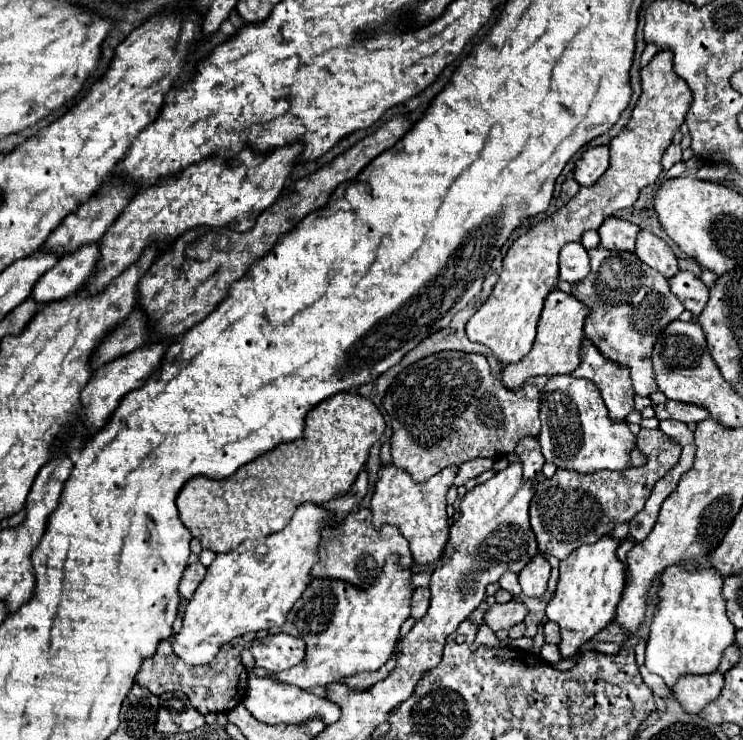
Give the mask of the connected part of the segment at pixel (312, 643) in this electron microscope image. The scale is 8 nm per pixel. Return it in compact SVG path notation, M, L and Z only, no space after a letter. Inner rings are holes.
M389 557L383 565L383 573L375 577L375 585L367 589L355 589L353 585L347 585L347 581L331 581L331 579L313 579L299 601L291 607L291 613L287 613L287 621L281 627L281 631L289 635L297 635L307 643L307 655L305 661L297 667L277 673L277 679L301 689L309 687L325 687L329 683L341 681L341 677L355 675L361 671L377 671L385 661L391 657L397 641L399 641L399 629L403 621L411 615L411 595L413 595L413 583L411 583L413 571L411 567L403 567L399 563L399 557Z

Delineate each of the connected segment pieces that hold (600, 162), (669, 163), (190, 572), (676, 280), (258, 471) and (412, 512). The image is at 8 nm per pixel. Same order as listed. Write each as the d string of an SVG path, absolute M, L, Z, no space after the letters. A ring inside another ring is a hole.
M589 147L577 161L573 175L579 185L593 185L609 167L609 149L607 147Z
M671 143L671 145L665 149L665 153L663 153L661 165L663 165L665 171L669 171L677 161L681 161L681 147L675 145L675 143Z
M193 563L185 569L183 577L181 577L181 583L179 583L179 593L189 599L193 595L193 591L197 589L197 585L203 581L205 577L205 567L201 563Z
M677 271L675 277L669 279L669 287L671 293L685 305L685 309L693 313L693 317L703 311L709 299L709 289L691 271Z
M337 393L307 413L303 439L275 447L239 467L227 479L193 477L177 497L183 525L201 541L203 549L227 553L243 541L263 539L281 531L303 503L325 503L351 489L363 469L369 449L385 431L379 409L365 397Z
M381 465L377 473L375 493L371 497L371 511L373 511L373 525L379 529L381 525L397 525L403 537L409 541L413 559L417 565L427 565L441 557L441 551L449 537L449 517L447 517L447 491L451 489L459 467L445 467L431 479L417 483L409 473L397 469L395 465Z

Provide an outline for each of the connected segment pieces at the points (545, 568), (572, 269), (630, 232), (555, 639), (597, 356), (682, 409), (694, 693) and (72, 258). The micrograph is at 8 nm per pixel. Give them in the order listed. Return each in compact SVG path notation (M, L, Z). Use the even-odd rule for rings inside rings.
M539 553L533 561L529 561L521 573L519 573L519 583L525 595L529 597L541 597L547 591L547 581L549 581L551 565L547 559Z
M567 243L559 257L559 279L575 283L585 279L589 273L589 255L581 243Z
M609 217L609 219L603 221L603 225L597 231L601 235L601 245L603 247L617 249L617 251L633 251L639 227L625 221L625 219Z
M547 621L543 625L543 635L545 635L545 643L559 643L559 625Z
M583 339L581 365L571 375L591 379L597 385L613 421L623 421L633 411L635 391L627 367L603 357L589 339Z
M665 401L661 405L653 405L653 409L657 419L675 419L683 423L691 423L691 421L697 423L709 417L707 409L691 403L681 403L681 401Z
M705 673L705 675L687 675L679 677L675 683L673 695L689 713L699 713L707 703L711 703L715 697L719 697L723 689L723 675L717 673Z
M97 243L85 245L71 255L63 255L63 261L59 261L55 269L47 271L35 283L31 297L41 305L43 301L55 301L55 299L69 297L91 275L91 271L95 269L97 257L99 257Z

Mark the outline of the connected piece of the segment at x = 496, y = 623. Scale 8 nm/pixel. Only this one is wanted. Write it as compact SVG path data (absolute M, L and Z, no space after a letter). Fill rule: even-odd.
M509 601L509 603L495 603L491 609L485 613L485 625L491 627L493 631L499 629L511 629L513 625L521 623L527 617L529 609L521 601Z

